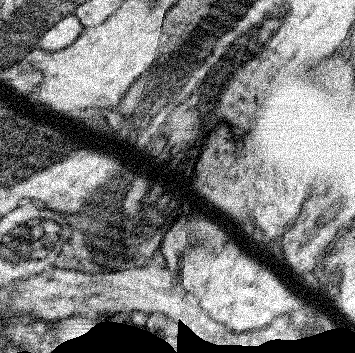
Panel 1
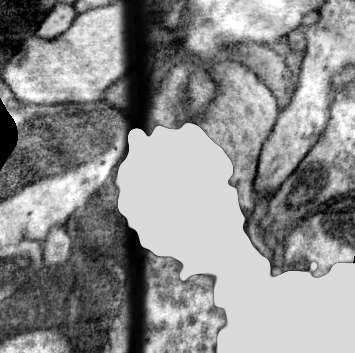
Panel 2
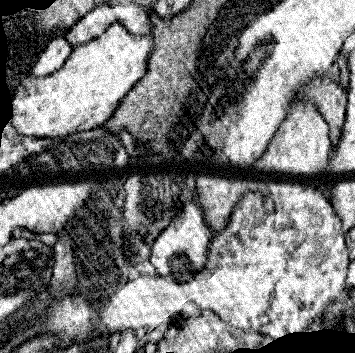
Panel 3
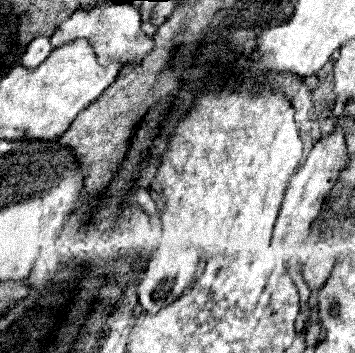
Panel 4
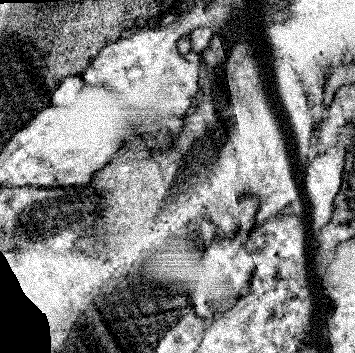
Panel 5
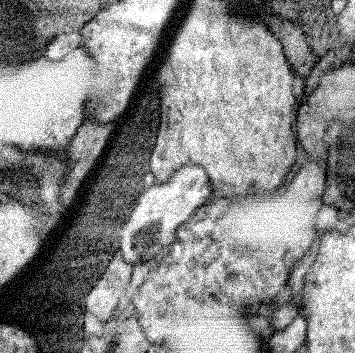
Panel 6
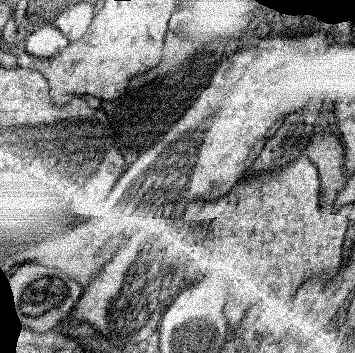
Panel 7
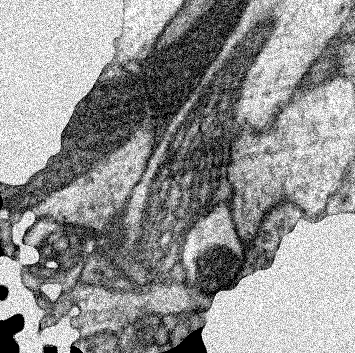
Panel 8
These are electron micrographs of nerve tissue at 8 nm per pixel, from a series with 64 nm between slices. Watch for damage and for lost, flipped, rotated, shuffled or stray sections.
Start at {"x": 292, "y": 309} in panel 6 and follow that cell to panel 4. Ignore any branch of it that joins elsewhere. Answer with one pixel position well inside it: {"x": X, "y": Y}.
{"x": 315, "y": 332}

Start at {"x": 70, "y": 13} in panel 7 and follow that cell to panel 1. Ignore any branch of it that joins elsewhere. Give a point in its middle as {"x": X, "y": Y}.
{"x": 98, "y": 10}

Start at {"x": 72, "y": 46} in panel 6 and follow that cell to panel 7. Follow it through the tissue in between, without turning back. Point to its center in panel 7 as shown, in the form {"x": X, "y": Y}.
{"x": 47, "y": 43}

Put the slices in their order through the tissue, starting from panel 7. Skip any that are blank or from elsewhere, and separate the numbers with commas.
7, 8, 1, 3, 2, 4, 5, 6

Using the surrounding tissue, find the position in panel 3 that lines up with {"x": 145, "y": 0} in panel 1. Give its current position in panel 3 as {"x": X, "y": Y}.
{"x": 127, "y": 17}

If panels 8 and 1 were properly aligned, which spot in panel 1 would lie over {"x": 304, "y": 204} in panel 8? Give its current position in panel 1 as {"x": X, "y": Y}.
{"x": 260, "y": 233}

